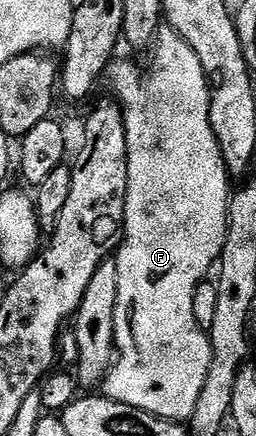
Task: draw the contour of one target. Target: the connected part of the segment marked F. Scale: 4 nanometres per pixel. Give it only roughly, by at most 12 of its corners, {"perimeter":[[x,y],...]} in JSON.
{"perimeter":[[198,56],[113,61],[128,191],[107,397],[191,419],[230,175]]}

